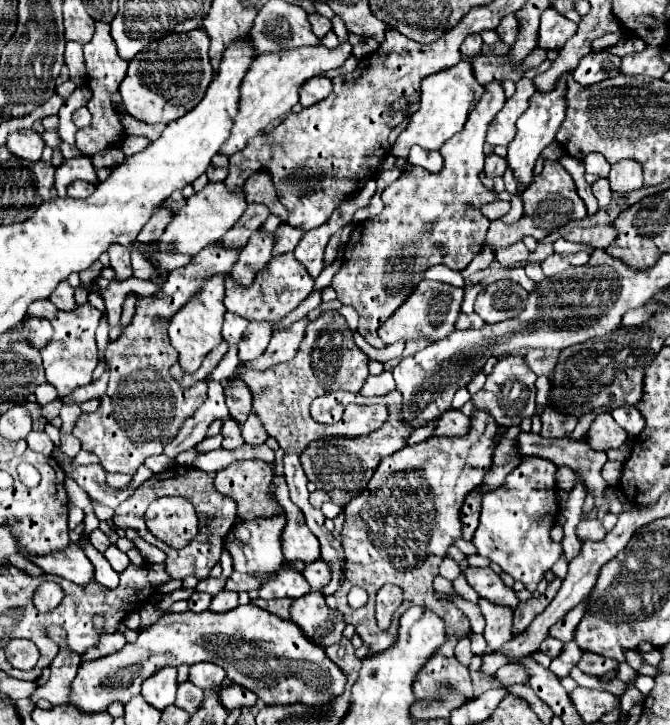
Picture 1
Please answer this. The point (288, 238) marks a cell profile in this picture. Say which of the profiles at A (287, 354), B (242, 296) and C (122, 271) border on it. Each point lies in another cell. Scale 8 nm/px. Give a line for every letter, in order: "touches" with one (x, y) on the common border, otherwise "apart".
A: apart
B: touches (282, 253)
C: apart

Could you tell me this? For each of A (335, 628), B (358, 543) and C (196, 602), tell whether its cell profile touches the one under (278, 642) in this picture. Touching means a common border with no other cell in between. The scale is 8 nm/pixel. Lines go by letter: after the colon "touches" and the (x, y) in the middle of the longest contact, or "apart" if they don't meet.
A: touches (305, 635)
B: apart
C: touches (197, 611)

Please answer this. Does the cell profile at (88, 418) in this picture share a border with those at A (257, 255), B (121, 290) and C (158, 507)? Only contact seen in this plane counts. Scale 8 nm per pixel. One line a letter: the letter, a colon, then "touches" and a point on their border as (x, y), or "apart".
A: touches (234, 262)
B: touches (150, 294)
C: apart

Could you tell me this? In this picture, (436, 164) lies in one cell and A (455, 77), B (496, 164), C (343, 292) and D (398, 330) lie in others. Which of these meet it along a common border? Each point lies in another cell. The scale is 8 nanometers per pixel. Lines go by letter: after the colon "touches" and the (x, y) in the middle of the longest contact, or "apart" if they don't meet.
A: touches (420, 147)
B: apart
C: touches (431, 171)
D: apart

